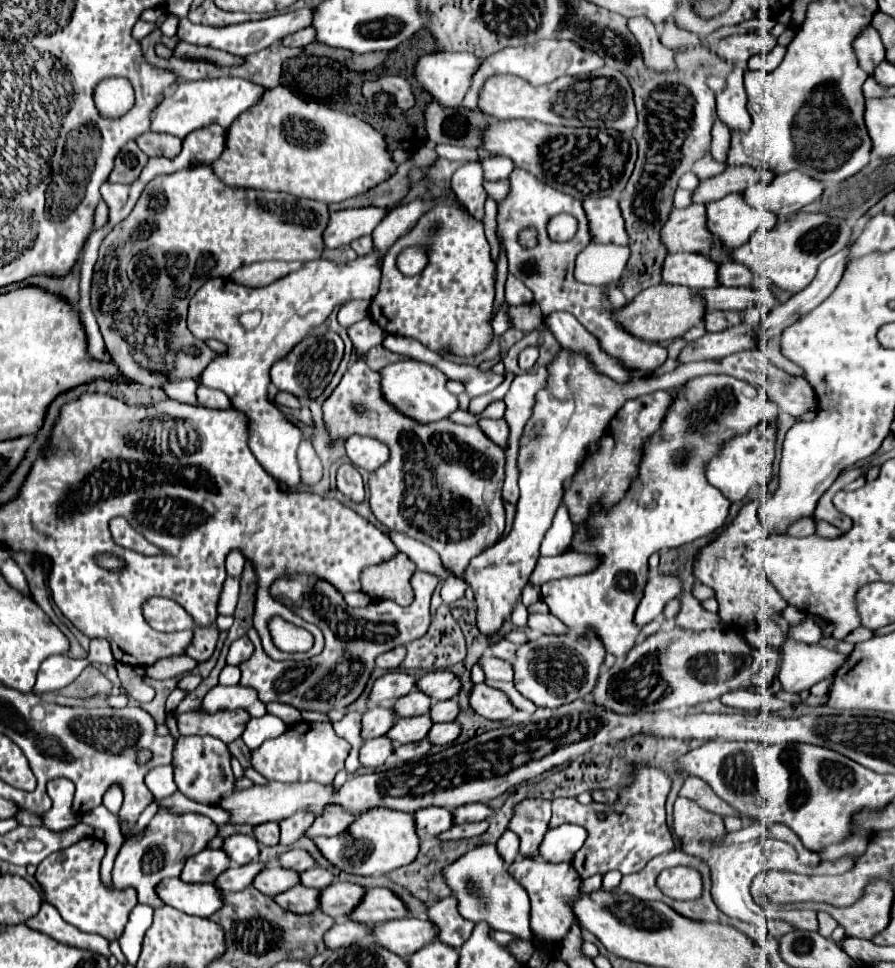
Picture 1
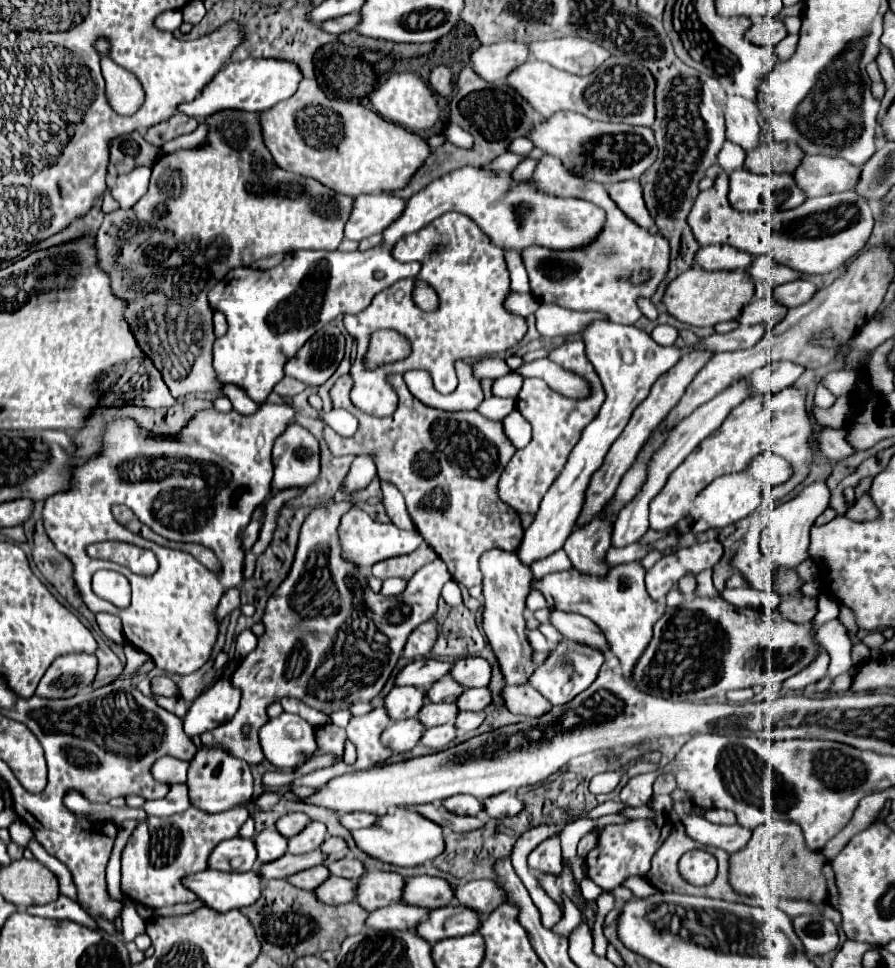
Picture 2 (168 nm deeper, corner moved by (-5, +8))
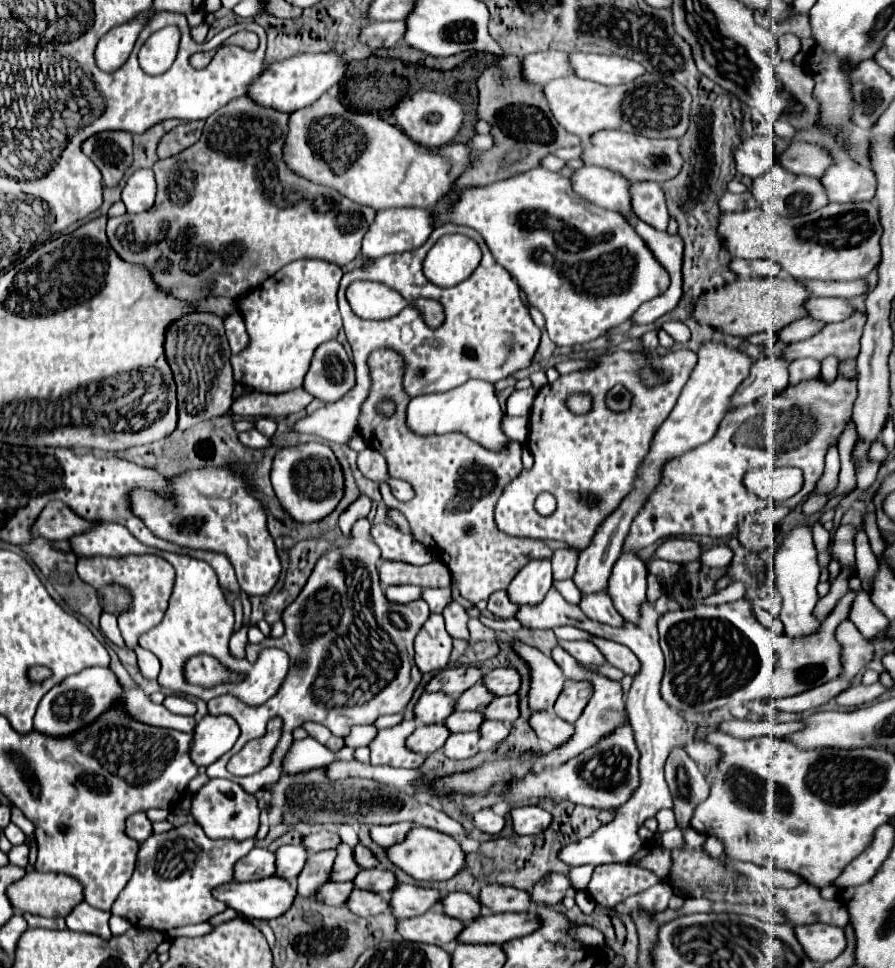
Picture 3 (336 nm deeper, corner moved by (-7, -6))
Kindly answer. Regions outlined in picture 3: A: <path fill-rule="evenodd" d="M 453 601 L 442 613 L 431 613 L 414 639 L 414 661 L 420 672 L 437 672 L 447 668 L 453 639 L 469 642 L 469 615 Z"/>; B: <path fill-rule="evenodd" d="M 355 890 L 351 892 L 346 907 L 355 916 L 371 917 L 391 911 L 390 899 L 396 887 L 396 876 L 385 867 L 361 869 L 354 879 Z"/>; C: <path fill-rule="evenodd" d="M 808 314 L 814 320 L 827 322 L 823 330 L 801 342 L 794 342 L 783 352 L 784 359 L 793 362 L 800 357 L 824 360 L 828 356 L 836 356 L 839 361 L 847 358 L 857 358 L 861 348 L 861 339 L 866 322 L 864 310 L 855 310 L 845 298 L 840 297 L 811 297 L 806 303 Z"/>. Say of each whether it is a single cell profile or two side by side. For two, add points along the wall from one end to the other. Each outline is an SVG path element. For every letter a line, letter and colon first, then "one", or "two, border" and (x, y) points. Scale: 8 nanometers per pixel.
A: two, border (441, 613), (447, 634), (452, 639)
B: two, border (355, 889), (361, 888), (375, 891), (388, 901)
C: two, border (856, 310), (841, 321), (827, 323)

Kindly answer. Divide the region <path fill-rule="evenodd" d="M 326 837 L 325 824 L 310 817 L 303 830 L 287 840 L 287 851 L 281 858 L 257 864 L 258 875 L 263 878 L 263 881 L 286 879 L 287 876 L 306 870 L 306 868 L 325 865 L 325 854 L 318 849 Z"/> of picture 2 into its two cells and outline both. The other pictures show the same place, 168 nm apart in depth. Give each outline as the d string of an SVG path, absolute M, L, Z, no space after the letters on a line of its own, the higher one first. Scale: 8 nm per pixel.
M310 817L309 822L298 831L298 834L287 840L287 851L290 854L300 855L317 851L327 837L327 829L324 823Z
M319 850L300 855L290 854L286 851L276 861L257 864L256 869L263 881L267 881L270 879L286 879L287 876L291 876L295 872L325 864L325 854L322 854Z

